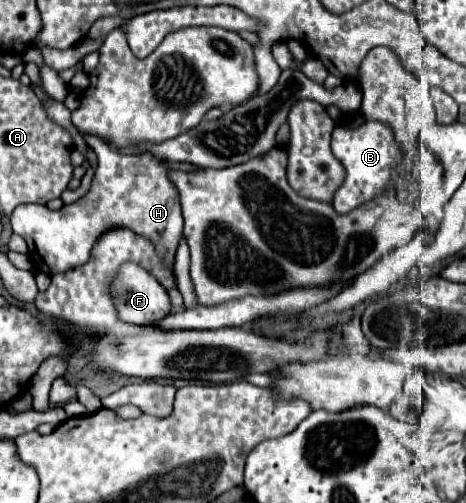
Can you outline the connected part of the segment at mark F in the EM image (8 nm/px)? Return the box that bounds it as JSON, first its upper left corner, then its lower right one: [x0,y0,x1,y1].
[111,263,171,325]

